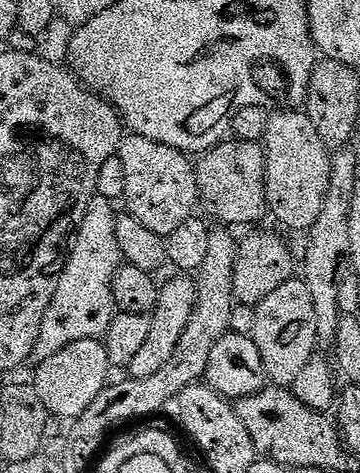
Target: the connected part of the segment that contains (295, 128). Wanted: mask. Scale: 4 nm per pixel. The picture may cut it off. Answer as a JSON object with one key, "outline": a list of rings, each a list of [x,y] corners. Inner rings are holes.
{"outline":[[[277,111],[270,116],[263,140],[267,159],[269,213],[289,229],[307,231],[323,211],[323,199],[331,179],[331,150],[319,139],[315,123],[304,111]]]}

